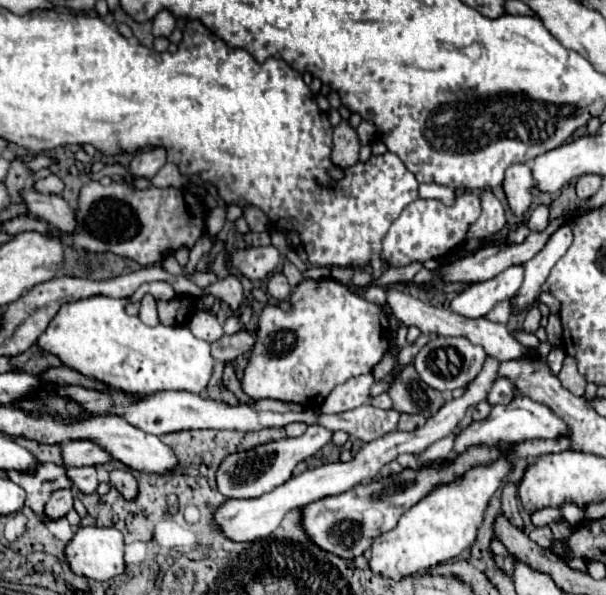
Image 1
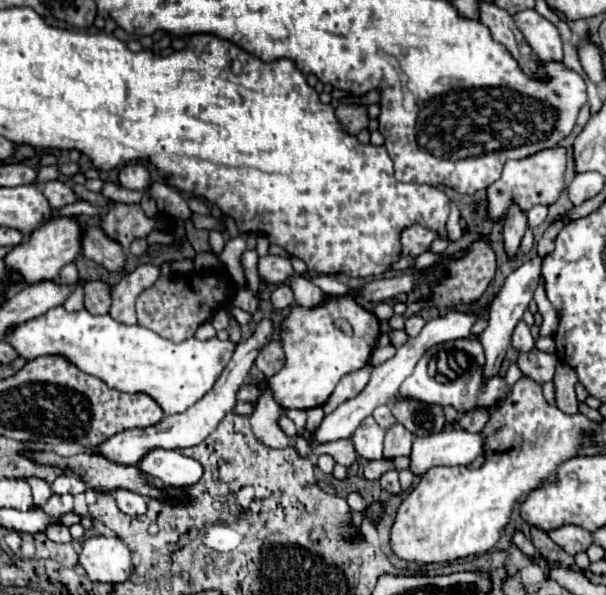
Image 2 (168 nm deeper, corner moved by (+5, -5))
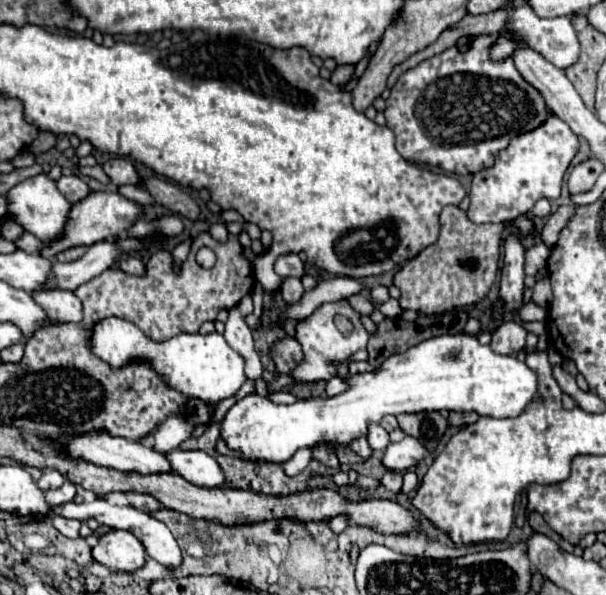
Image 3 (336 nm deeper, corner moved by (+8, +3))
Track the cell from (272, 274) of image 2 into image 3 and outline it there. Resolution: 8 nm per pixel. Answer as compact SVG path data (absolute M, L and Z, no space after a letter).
M283 254L277 258L275 262L275 272L281 276L281 278L289 278L289 276L295 276L295 278L303 278L305 274L305 264L301 262L301 258L297 254Z

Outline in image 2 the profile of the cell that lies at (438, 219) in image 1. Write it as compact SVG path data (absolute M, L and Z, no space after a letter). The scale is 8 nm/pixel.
M420 224L406 226L400 232L400 244L402 244L402 256L420 256L422 252L430 250L430 244L438 238L438 234L430 228L424 228Z

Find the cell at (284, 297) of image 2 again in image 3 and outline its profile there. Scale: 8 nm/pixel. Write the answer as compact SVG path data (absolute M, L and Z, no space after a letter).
M285 278L281 284L281 296L287 304L295 304L301 300L301 296L305 294L305 288L301 284L299 278Z

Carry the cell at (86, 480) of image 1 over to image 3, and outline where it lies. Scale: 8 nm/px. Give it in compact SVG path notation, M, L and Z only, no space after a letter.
M45 468L43 470L43 476L37 480L37 486L39 486L39 490L47 492L51 488L59 488L63 482L65 482L65 478L59 472L55 472L51 468Z

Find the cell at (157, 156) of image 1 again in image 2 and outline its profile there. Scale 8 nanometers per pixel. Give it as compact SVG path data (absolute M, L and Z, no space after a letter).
M126 164L118 180L128 190L146 190L150 186L150 172L144 164Z

